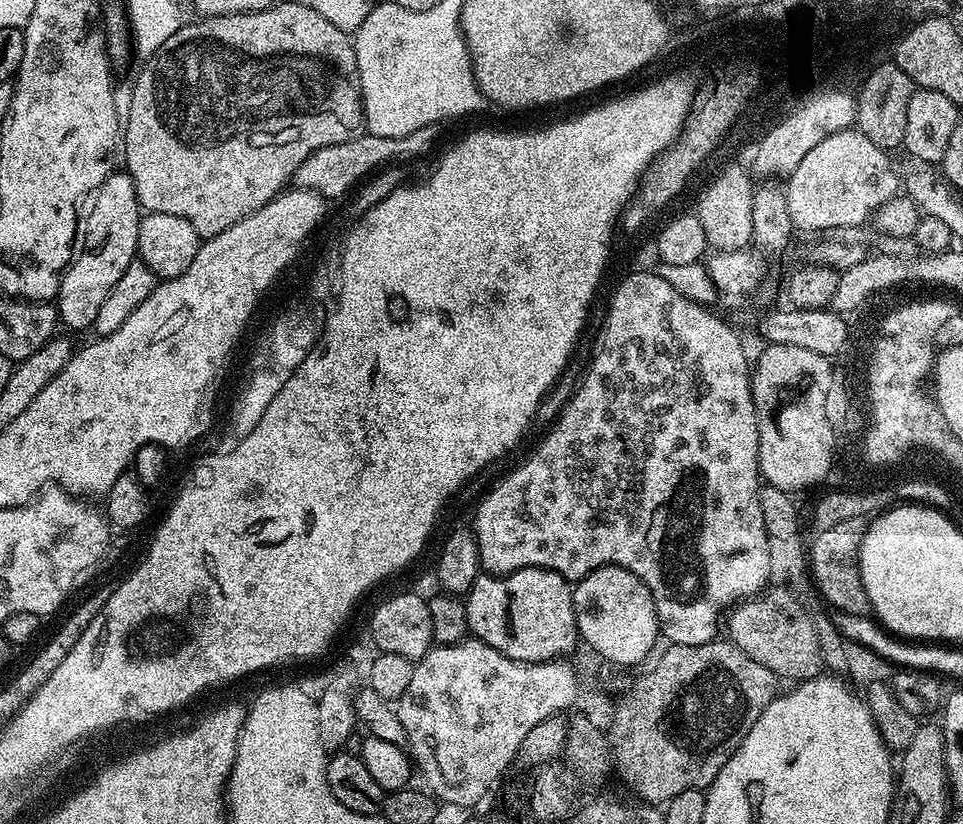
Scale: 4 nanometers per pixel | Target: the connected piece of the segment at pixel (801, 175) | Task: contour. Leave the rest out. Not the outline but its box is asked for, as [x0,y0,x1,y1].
[784,127,902,234]

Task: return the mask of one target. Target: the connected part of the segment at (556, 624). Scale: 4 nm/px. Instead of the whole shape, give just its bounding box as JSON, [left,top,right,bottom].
[466,568,578,664]

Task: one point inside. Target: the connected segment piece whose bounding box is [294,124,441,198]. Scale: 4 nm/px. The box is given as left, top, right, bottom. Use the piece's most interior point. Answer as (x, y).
(333, 170)

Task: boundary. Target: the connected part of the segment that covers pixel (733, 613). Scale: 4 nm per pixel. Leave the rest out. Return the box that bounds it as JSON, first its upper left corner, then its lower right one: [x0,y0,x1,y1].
[727,586,825,682]

